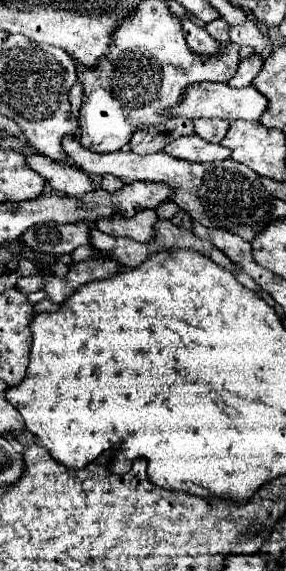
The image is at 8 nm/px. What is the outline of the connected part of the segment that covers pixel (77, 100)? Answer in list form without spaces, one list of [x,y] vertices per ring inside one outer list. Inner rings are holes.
[[[76,82],[70,90],[70,104],[72,104],[72,114],[78,116],[78,110],[82,106],[82,86],[80,86],[80,82]]]

